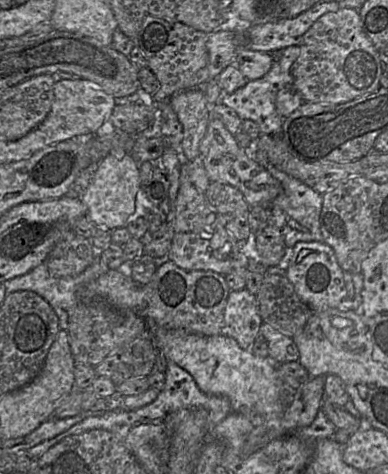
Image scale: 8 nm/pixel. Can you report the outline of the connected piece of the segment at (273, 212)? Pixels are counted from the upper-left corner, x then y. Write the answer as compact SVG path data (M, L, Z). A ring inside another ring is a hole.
M268 165L265 168L281 185L280 194L267 207L267 210L269 223L272 223L281 231L286 248L292 248L299 241L322 242L320 213L323 194L316 192L300 180L278 170L272 165Z

